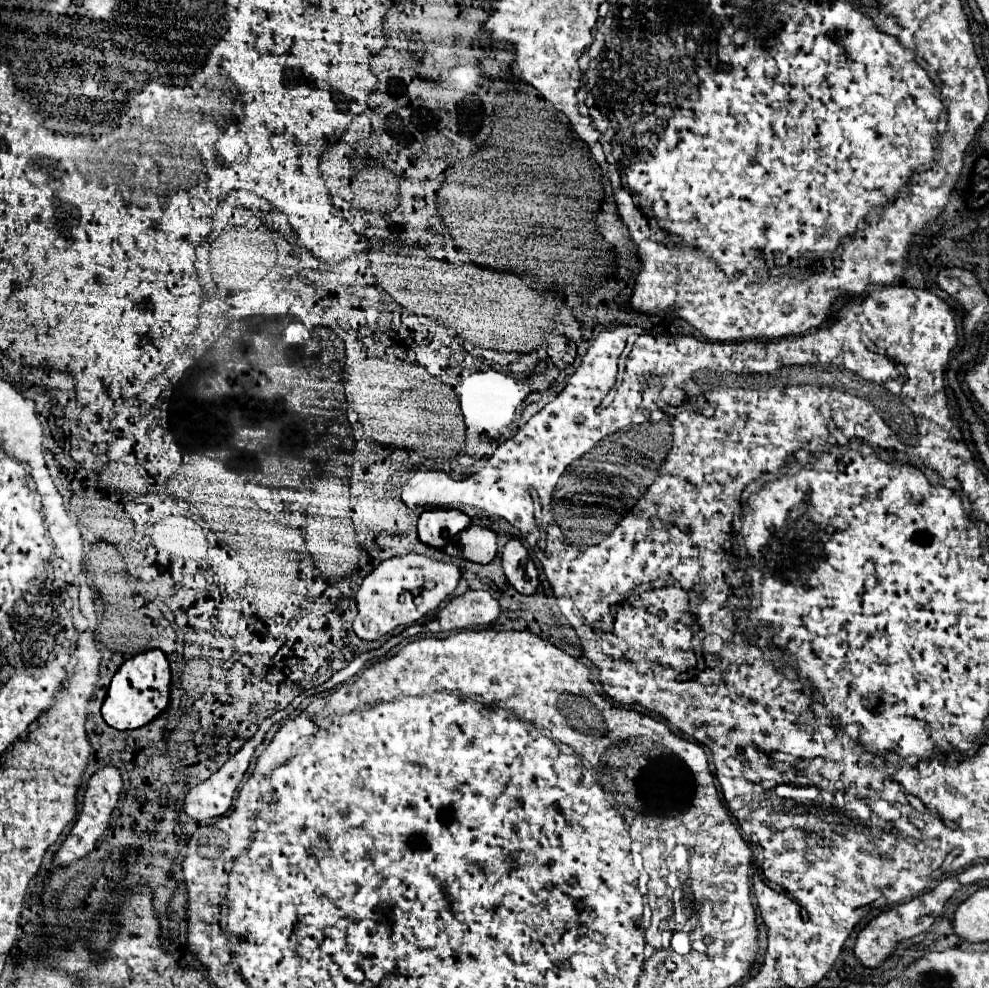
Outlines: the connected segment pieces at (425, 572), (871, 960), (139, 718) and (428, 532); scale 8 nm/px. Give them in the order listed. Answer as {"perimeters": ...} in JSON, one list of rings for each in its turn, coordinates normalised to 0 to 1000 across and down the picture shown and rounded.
{"perimeters":[[[[408,561],[386,567],[366,589],[360,599],[362,621],[358,626],[358,640],[366,648],[382,648],[388,642],[398,640],[404,634],[415,634],[417,630],[441,617],[463,593],[465,575],[455,569],[439,567],[427,561]]],[[[948,895],[944,901],[936,903],[936,905],[930,905],[926,909],[922,909],[920,913],[914,913],[914,915],[908,915],[900,921],[894,921],[890,923],[886,929],[882,929],[868,945],[866,949],[866,957],[863,957],[863,964],[866,964],[866,970],[874,976],[874,978],[888,978],[906,957],[908,951],[914,951],[914,949],[922,949],[922,947],[928,947],[930,943],[938,941],[942,937],[942,933],[934,933],[938,931],[940,927],[946,929],[952,925],[954,917],[948,917],[948,913],[957,913],[959,909],[963,907],[963,899],[957,899],[957,895]]],[[[148,658],[129,666],[121,676],[131,676],[131,678],[119,678],[115,682],[103,713],[103,727],[107,729],[109,735],[117,739],[135,739],[150,733],[170,715],[172,674],[164,658]]],[[[435,514],[425,520],[423,545],[439,555],[449,555],[455,545],[459,545],[467,534],[475,532],[475,522],[465,516]]]]}

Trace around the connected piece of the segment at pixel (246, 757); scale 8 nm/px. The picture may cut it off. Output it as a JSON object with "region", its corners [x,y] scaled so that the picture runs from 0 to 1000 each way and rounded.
{"region":[[[297,711],[297,713],[293,713],[291,717],[287,717],[287,719],[279,721],[279,723],[275,723],[273,727],[269,727],[269,729],[263,733],[261,741],[259,741],[255,747],[251,747],[251,749],[247,751],[247,755],[245,755],[245,757],[243,757],[237,764],[233,765],[231,771],[229,771],[220,781],[216,781],[210,789],[202,791],[200,796],[196,796],[196,798],[190,802],[190,806],[188,806],[188,814],[186,814],[186,822],[188,822],[192,828],[200,830],[200,832],[208,832],[208,830],[212,830],[212,828],[216,828],[216,826],[224,826],[224,824],[233,818],[233,814],[235,814],[237,800],[239,800],[239,796],[243,794],[243,789],[245,789],[245,785],[247,785],[247,781],[249,781],[249,777],[252,776],[259,755],[269,747],[269,743],[271,743],[271,739],[275,737],[275,733],[287,729],[287,727],[289,727],[293,721],[297,721],[301,715],[303,715],[303,713]]]}

